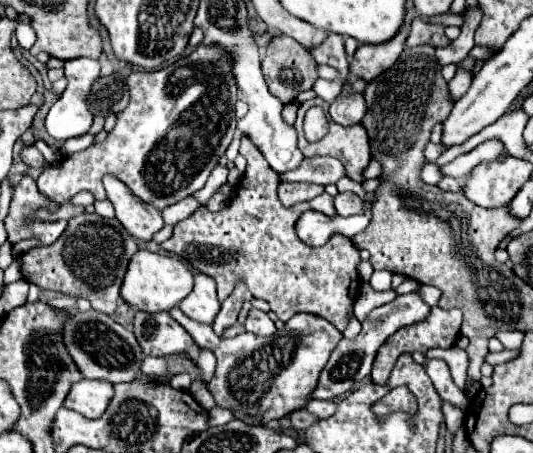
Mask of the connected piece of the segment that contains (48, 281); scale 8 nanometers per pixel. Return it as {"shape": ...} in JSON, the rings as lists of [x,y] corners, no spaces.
{"shape":[[[80,214],[70,218],[68,228],[62,236],[50,244],[40,246],[24,254],[24,280],[62,294],[82,296],[90,300],[92,308],[104,314],[112,314],[118,306],[120,286],[128,268],[130,258],[136,254],[136,240],[112,218],[100,218],[98,214]]]}

